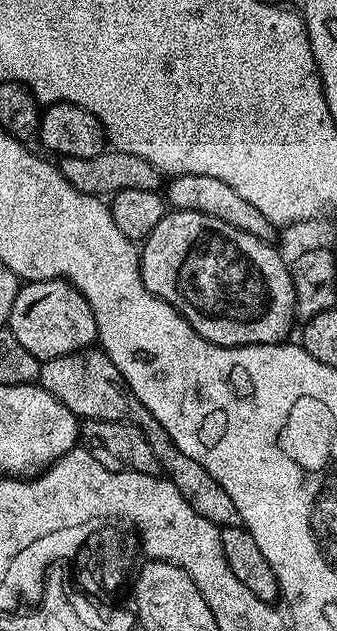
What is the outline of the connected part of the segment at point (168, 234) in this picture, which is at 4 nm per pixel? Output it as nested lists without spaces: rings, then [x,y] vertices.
[[[170,210],[163,217],[163,221],[159,221],[159,225],[155,225],[155,229],[151,229],[149,236],[140,244],[141,280],[143,285],[147,285],[150,293],[163,301],[167,301],[167,305],[171,305],[176,309],[191,325],[191,329],[195,329],[197,335],[203,336],[204,339],[215,345],[246,347],[256,343],[280,343],[290,338],[289,330],[292,329],[293,323],[295,324],[295,289],[289,276],[290,264],[286,260],[285,263],[281,260],[280,253],[272,247],[273,245],[272,242],[259,237],[251,237],[251,233],[243,233],[243,229],[235,229],[235,225],[227,225],[227,221],[207,217],[198,211]]]

